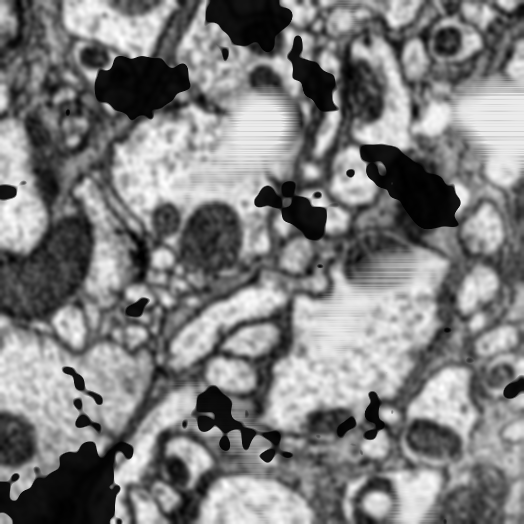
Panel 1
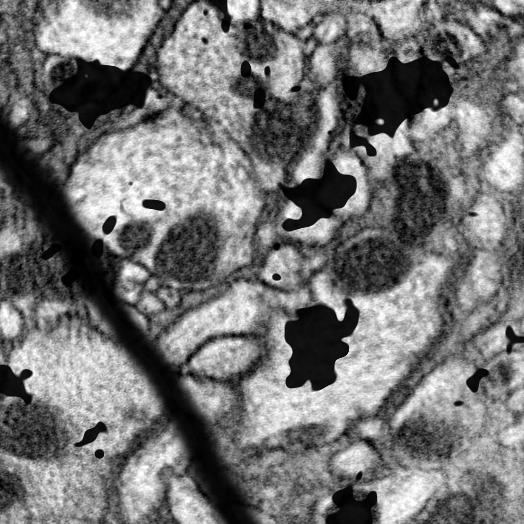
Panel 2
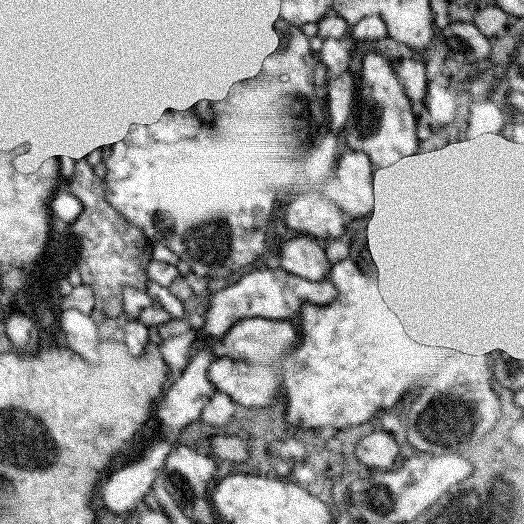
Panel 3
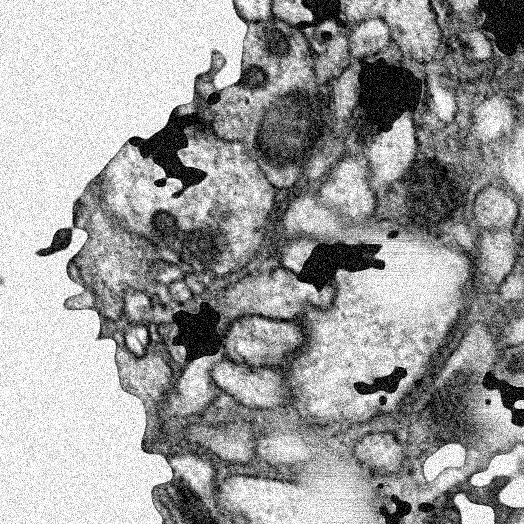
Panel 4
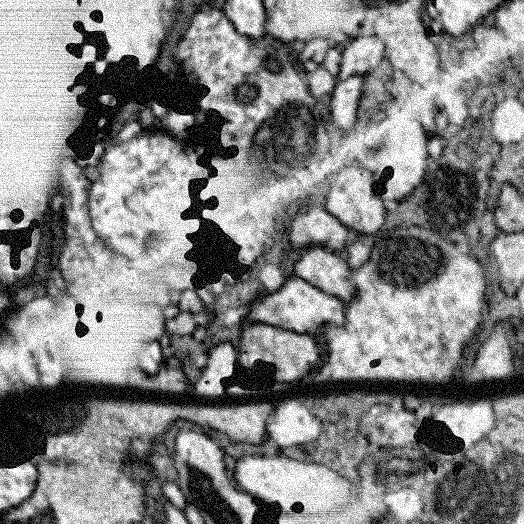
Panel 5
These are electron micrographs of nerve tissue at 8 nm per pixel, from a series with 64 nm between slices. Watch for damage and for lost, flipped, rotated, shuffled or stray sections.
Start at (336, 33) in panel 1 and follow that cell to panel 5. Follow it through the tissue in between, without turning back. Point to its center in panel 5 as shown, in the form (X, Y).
(316, 50)

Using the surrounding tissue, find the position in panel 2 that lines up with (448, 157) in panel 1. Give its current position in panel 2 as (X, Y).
(444, 159)

